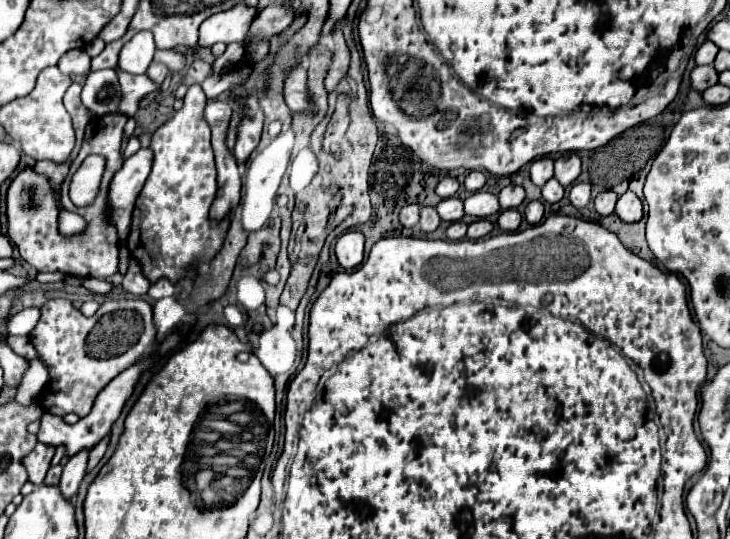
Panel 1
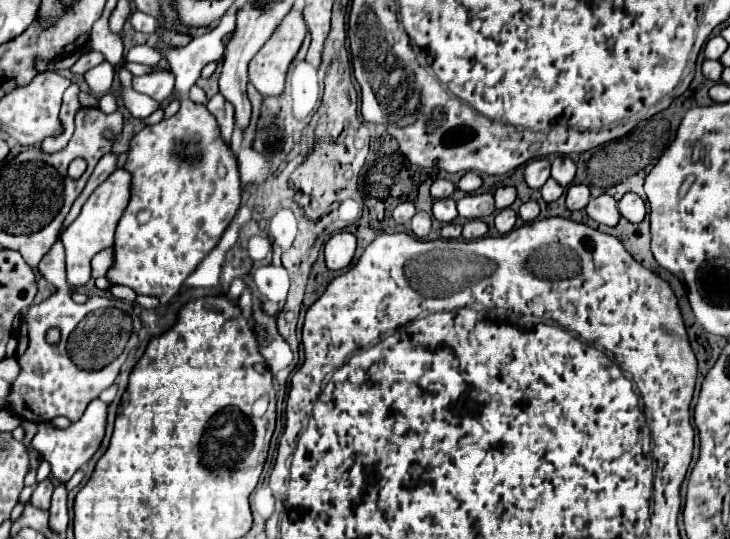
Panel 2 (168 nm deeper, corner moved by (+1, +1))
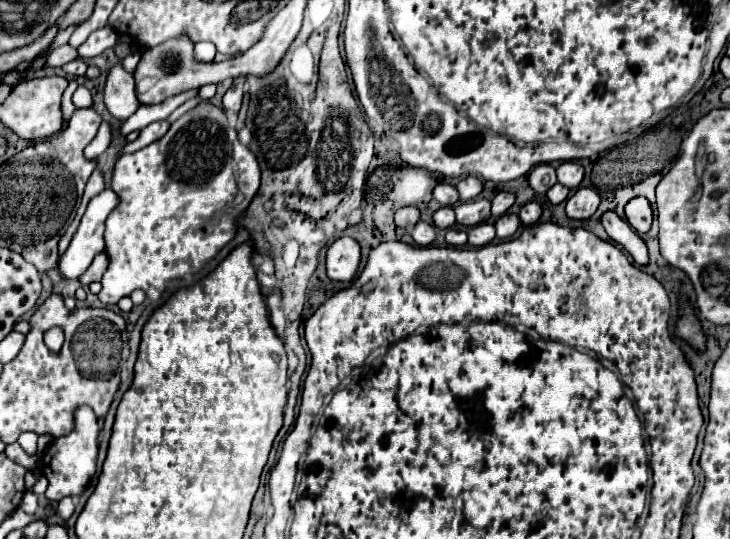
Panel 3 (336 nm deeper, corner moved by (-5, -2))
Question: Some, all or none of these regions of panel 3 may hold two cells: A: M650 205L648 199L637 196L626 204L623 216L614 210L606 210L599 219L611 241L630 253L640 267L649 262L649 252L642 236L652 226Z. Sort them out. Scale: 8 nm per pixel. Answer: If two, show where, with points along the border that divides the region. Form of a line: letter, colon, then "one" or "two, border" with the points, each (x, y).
A: two, border (623, 215), (627, 223), (641, 236)

